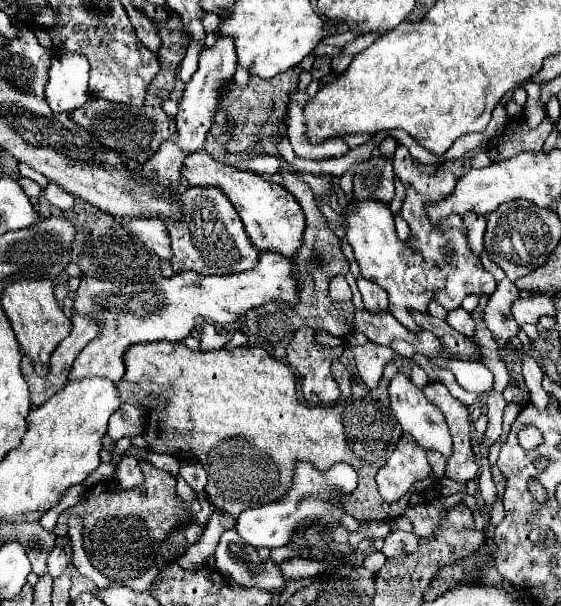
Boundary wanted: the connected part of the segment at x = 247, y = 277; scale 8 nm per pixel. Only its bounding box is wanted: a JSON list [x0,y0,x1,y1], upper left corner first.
[72,251,298,383]

